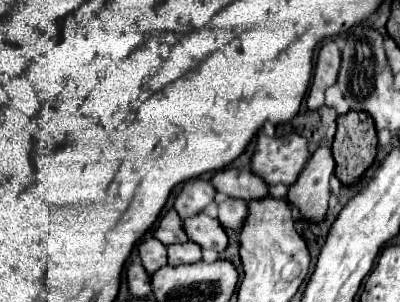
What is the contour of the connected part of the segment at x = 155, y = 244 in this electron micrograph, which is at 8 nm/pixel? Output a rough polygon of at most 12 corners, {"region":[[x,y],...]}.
{"region":[[154,237],[140,243],[142,265],[152,275],[168,263],[166,247]]}

